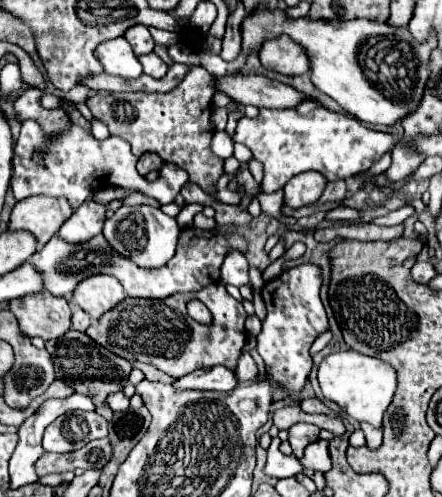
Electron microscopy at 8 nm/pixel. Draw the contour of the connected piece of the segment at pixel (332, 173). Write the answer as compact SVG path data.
M308 99L296 109L260 109L256 119L240 119L234 141L244 143L254 159L262 163L262 192L274 193L280 191L290 177L308 169L328 175L328 181L362 173L380 161L384 153L390 153L401 140L396 140L390 133L364 127L354 117L334 113L316 105L314 99Z

